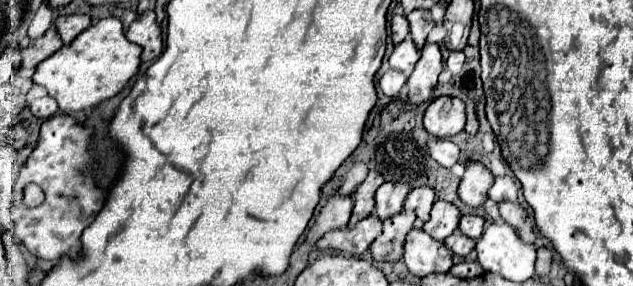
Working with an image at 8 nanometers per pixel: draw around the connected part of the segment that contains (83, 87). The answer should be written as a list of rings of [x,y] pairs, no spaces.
[[[111,16],[89,26],[69,46],[63,46],[43,60],[33,74],[33,82],[47,88],[47,94],[59,102],[61,112],[75,114],[117,96],[137,74],[139,66],[141,46],[129,42],[125,38],[121,20]]]

